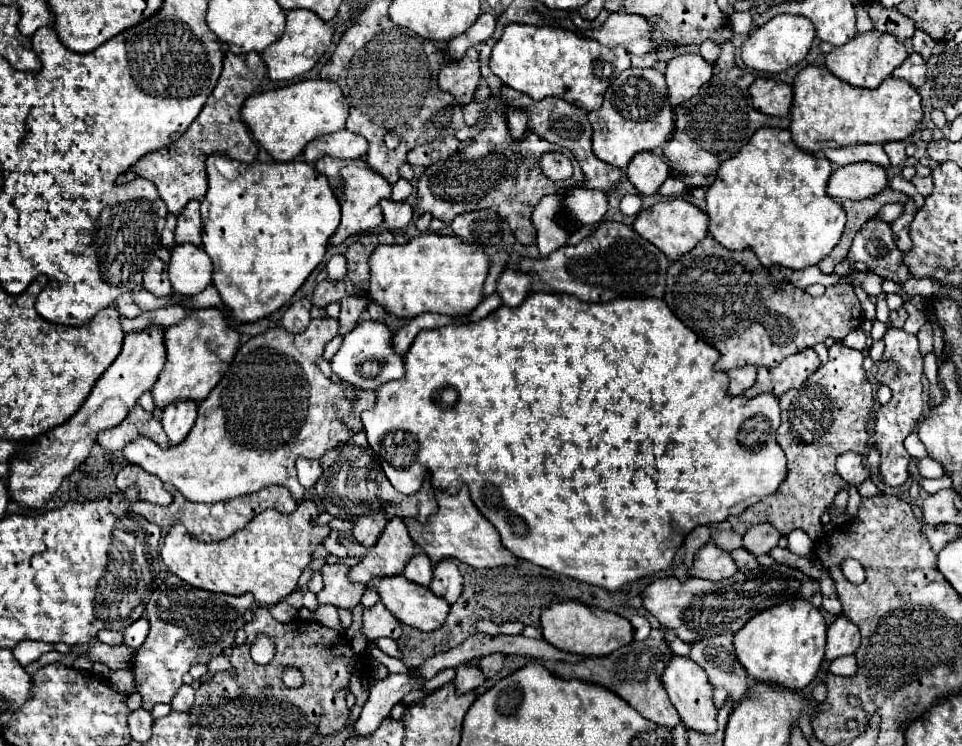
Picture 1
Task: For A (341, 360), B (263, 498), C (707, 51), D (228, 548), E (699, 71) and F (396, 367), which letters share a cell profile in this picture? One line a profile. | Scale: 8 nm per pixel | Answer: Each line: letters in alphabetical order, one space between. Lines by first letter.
A F
B
C
D
E

